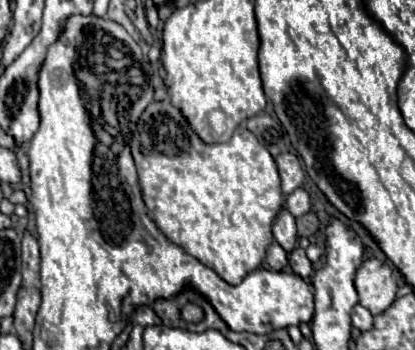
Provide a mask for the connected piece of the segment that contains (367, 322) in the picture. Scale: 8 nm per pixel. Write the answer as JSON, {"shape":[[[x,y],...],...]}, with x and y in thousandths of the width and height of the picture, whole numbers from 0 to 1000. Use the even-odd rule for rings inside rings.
{"shape":[[[860,869],[855,880],[851,880],[851,897],[846,897],[846,914],[851,914],[851,931],[860,937],[860,943],[889,943],[894,931],[899,931],[899,903],[894,903],[894,891],[884,886],[884,880],[875,880],[870,869]]]}

